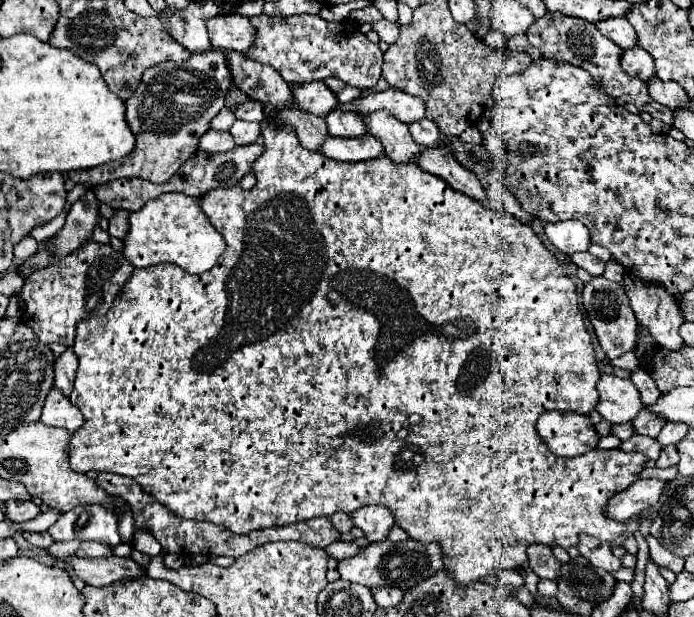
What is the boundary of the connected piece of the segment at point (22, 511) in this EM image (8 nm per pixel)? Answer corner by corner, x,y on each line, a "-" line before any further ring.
10,500
6,502
6,516
12,522
28,522
40,514
40,506
32,500

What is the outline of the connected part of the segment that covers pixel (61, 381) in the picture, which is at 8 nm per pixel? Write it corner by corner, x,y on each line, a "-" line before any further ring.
68,348
54,366
54,386
64,394
70,396
72,388
74,388
74,372
78,368
78,358
74,354
72,348

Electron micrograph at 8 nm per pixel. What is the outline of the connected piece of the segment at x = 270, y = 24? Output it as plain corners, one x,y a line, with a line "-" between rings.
254,16
250,18
254,24
258,38
256,44
248,50
246,56
252,56
254,60
268,64
278,70
278,74
288,84
300,84
300,82
312,82
312,80
324,80
328,76
336,76
344,80
348,86
356,86
360,90
374,88
380,80
380,66
382,66
382,50
378,44
370,42
368,36
358,32
358,26
348,22
328,22
320,16

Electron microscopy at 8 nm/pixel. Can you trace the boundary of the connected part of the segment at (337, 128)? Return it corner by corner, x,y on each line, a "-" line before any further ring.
332,110
326,116
328,132
332,136
342,136
342,138
356,138
366,134
364,128
364,116
358,112
346,112
346,110

